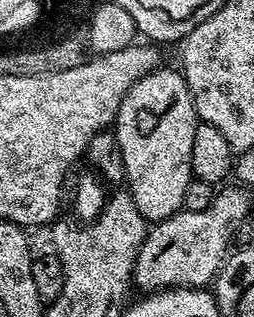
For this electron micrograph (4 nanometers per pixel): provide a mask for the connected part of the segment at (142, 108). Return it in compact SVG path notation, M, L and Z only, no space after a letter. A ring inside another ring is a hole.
M159 69L144 76L128 94L123 97L118 117L112 124L112 132L118 138L123 157L125 182L136 209L144 216L147 224L153 225L172 217L186 207L186 194L192 180L192 137L196 137L199 125L198 114L194 111L194 98L181 70Z

